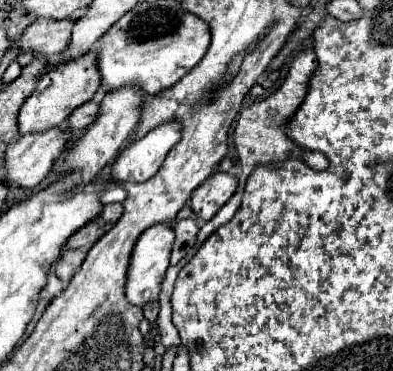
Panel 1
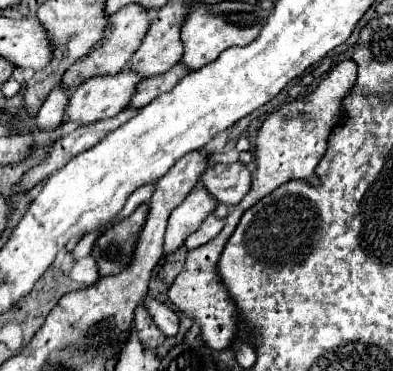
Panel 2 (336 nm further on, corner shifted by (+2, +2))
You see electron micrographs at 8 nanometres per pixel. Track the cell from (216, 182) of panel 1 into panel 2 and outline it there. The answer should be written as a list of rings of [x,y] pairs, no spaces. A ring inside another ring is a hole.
[[[240,161],[218,163],[202,173],[202,183],[220,203],[238,205],[250,191],[252,173]]]

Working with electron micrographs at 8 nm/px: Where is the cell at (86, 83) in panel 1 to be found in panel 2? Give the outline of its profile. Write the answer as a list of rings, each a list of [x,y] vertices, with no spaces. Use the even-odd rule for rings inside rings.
[[[130,5],[130,7],[122,7],[122,11],[114,13],[110,17],[110,23],[106,27],[106,33],[104,37],[92,47],[92,53],[84,55],[82,59],[78,59],[64,75],[64,81],[62,85],[66,89],[74,89],[76,85],[84,83],[86,79],[94,77],[94,75],[116,75],[120,73],[132,59],[134,51],[140,47],[146,31],[150,27],[150,21],[148,21],[148,11],[144,7],[138,7],[138,5]]]

